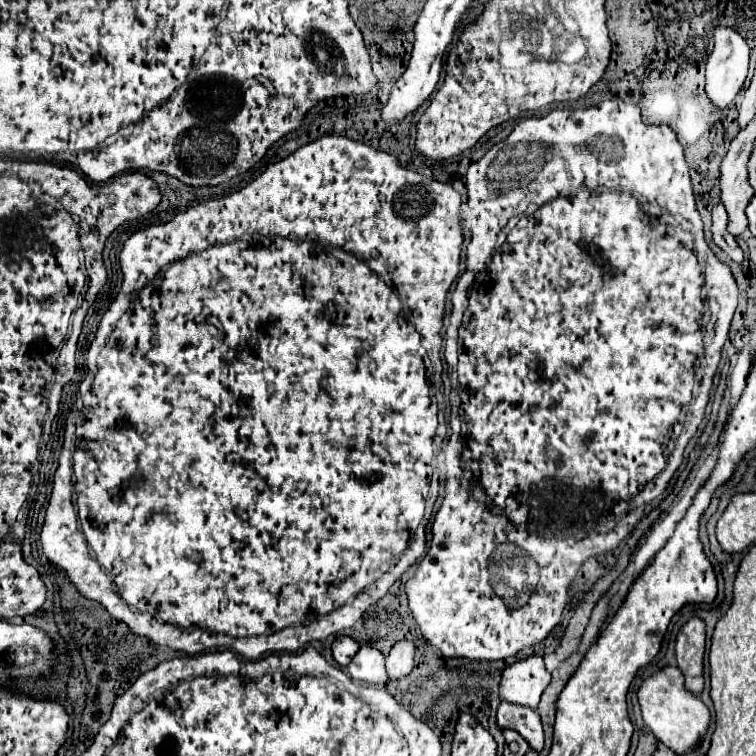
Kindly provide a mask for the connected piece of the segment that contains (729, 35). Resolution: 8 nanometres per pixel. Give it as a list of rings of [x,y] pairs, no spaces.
[[[716,26],[714,30],[714,50],[706,62],[706,94],[708,98],[720,106],[726,108],[736,94],[740,92],[746,74],[748,74],[748,44],[746,40],[730,26]]]

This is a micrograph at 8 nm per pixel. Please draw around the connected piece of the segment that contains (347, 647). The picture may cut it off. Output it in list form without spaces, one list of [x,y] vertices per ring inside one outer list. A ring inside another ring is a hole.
[[[338,636],[332,644],[332,656],[340,666],[348,666],[352,656],[356,656],[358,648],[358,642],[354,642],[350,636]]]

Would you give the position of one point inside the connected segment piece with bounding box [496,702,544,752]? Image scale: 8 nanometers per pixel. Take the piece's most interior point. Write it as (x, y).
(525, 721)

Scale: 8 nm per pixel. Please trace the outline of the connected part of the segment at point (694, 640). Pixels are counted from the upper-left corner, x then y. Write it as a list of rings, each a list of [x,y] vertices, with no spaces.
[[[692,618],[682,626],[676,638],[676,660],[678,668],[684,674],[684,684],[694,696],[700,696],[704,690],[704,648],[704,622],[700,618]]]

